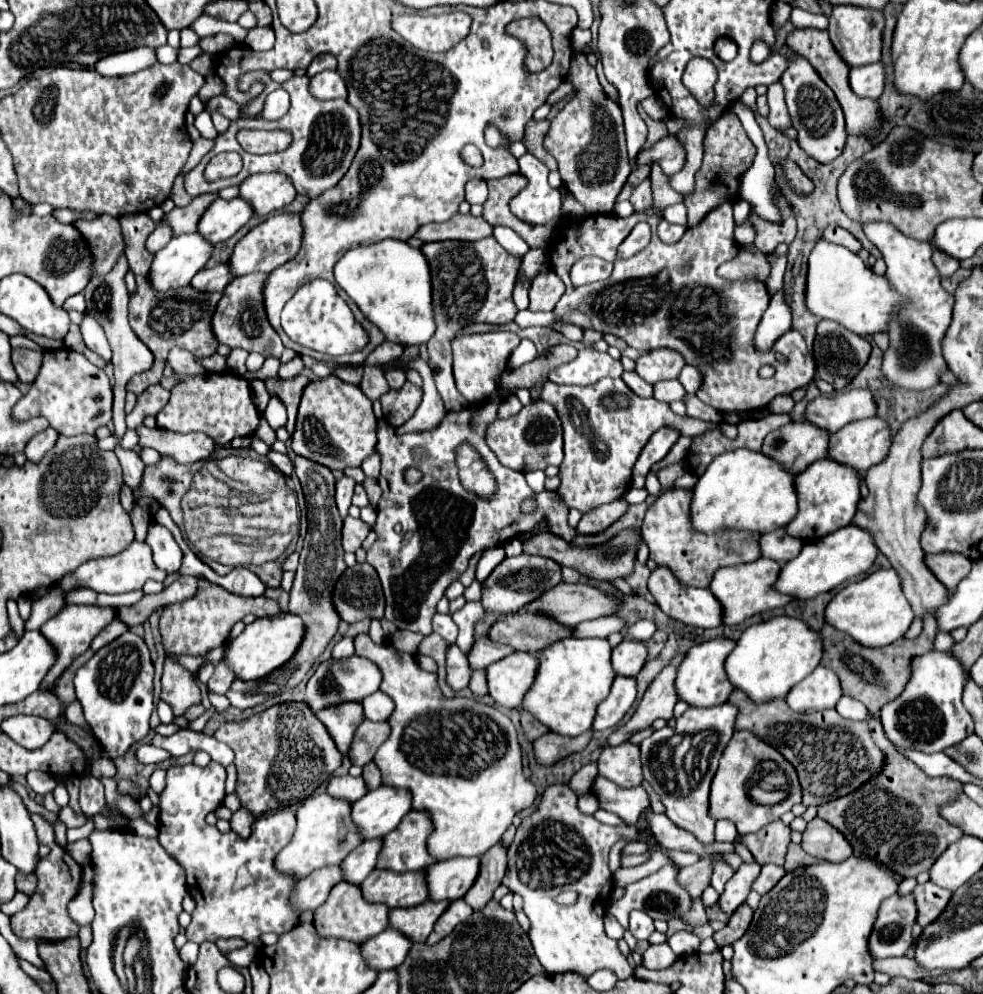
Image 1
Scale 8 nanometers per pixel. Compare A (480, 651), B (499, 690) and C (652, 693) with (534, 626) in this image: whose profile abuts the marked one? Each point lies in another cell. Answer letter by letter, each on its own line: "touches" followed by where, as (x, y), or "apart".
A: touches (503, 643)
B: touches (527, 653)
C: apart

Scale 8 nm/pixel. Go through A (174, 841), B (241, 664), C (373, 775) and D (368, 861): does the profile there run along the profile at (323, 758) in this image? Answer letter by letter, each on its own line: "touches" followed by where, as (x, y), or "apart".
A: touches (272, 810)
B: apart
C: apart
D: apart

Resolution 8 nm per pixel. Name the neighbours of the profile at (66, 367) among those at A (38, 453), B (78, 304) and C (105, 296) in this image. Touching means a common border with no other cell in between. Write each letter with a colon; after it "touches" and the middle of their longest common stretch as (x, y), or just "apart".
A: touches (54, 429)
B: apart
C: touches (112, 401)

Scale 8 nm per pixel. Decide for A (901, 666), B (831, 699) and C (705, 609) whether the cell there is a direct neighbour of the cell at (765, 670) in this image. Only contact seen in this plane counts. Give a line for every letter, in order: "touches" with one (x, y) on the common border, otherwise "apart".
A: touches (822, 647)
B: touches (799, 681)
C: apart

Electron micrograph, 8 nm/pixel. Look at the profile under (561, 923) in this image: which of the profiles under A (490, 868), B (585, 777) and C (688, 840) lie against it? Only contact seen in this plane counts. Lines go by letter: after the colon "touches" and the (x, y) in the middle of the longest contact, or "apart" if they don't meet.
A: touches (506, 866)
B: touches (572, 791)
C: touches (656, 839)

